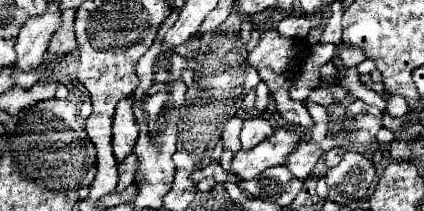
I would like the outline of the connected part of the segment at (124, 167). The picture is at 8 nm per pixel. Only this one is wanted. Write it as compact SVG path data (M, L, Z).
M130 153L122 163L120 163L120 181L118 181L118 187L116 189L124 189L128 187L134 177L136 177L136 171L140 167L140 159L136 157L136 153Z

